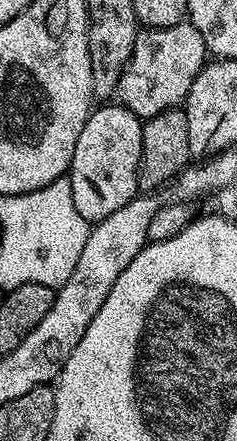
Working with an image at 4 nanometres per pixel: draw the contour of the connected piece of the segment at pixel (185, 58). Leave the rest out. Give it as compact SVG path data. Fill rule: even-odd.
M189 23L160 27L143 28L138 34L130 62L118 80L117 100L137 117L148 118L160 115L169 109L177 109L185 102L196 75L208 60L208 50L200 31Z

